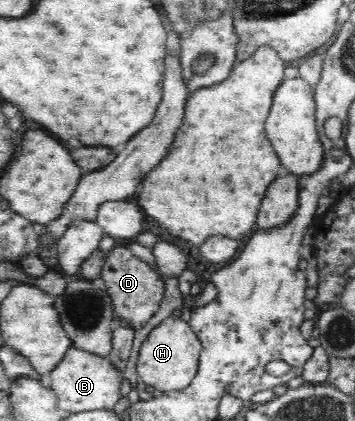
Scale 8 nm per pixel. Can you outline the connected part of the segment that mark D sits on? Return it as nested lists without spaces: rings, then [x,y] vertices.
[[[114,247],[107,253],[100,277],[105,282],[107,293],[111,298],[114,316],[121,318],[121,322],[127,328],[131,328],[133,331],[143,329],[147,322],[159,311],[165,295],[165,277],[155,267],[133,255],[128,247]]]

